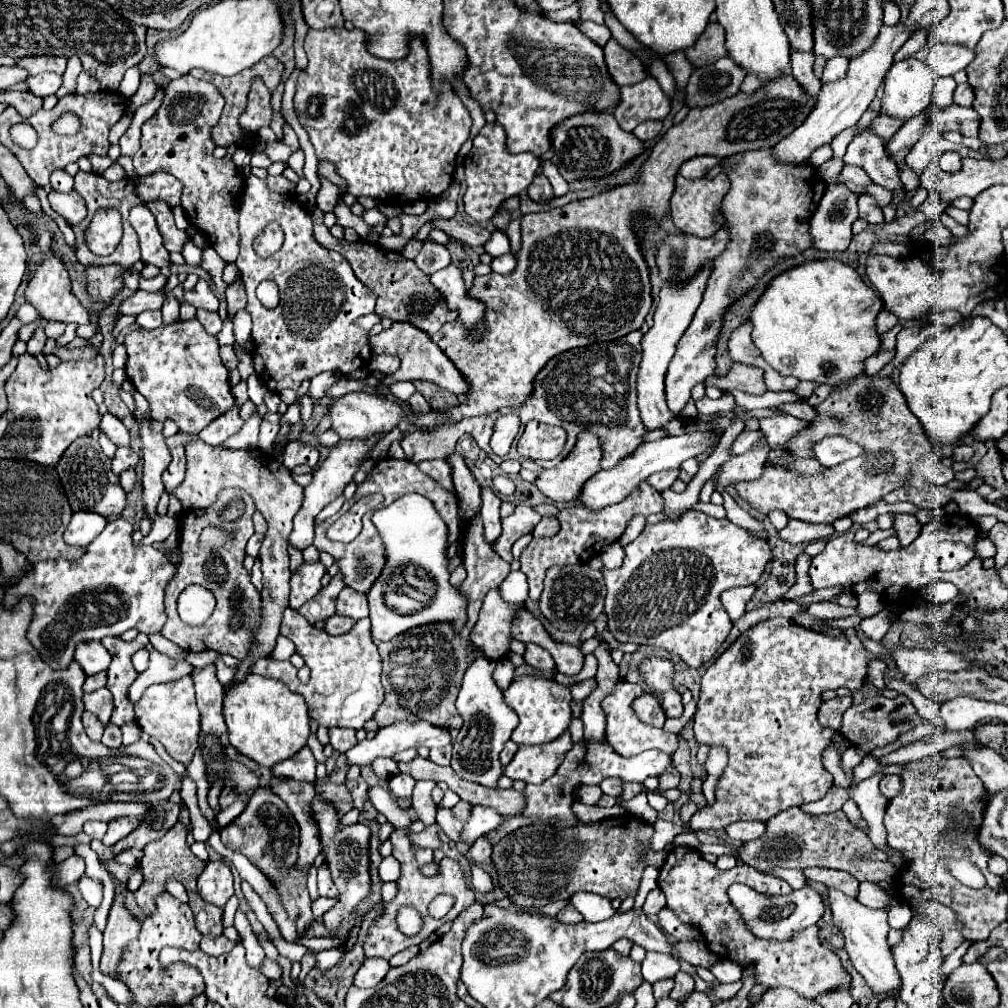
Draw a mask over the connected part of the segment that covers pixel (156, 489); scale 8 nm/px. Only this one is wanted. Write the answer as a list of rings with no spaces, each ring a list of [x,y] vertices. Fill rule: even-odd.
[[[133,391],[133,399],[135,399],[135,419],[139,421],[139,433],[143,439],[143,499],[149,519],[153,519],[159,497],[165,491],[161,473],[167,469],[171,453],[163,439],[163,423],[153,421],[153,417],[149,417],[149,403],[145,401],[145,397]]]

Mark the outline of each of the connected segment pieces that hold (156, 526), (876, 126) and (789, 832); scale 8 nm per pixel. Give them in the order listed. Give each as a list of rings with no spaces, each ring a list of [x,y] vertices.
[[[156,513],[152,523],[152,530],[149,535],[144,537],[140,542],[133,542],[133,544],[136,547],[139,547],[144,545],[152,545],[156,542],[162,542],[177,529],[178,523],[175,518]]]
[[[879,115],[879,117],[875,117],[875,119],[869,123],[869,127],[865,127],[861,133],[873,131],[873,133],[877,133],[879,137],[883,137],[885,141],[889,141],[891,135],[893,135],[901,125],[903,125],[903,123],[897,121],[897,119],[893,119],[893,117],[883,117],[883,115]]]
[[[791,807],[771,817],[765,825],[767,831],[763,837],[743,843],[739,847],[741,859],[747,865],[755,867],[757,871],[765,871],[769,867],[787,867],[787,869],[827,867],[847,871],[859,881],[875,881],[875,883],[893,883],[899,875],[899,869],[893,863],[869,859],[869,855],[875,851],[875,845],[861,827],[855,827],[849,821],[849,817],[843,811],[811,817],[805,815],[799,807]]]

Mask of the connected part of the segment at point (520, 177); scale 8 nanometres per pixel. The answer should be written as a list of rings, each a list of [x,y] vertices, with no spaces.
[[[487,123],[473,139],[473,149],[465,157],[465,181],[467,181],[467,191],[463,197],[465,213],[477,223],[487,223],[497,213],[497,209],[503,205],[505,199],[519,195],[531,185],[539,166],[540,158],[533,153],[511,155],[505,149],[503,127],[497,123]]]

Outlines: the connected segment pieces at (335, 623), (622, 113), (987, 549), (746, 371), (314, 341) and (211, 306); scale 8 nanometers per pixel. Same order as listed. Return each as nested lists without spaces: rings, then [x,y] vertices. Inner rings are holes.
[[[335,613],[333,617],[325,619],[325,631],[331,635],[341,635],[341,633],[347,633],[353,627],[353,623],[355,621],[351,617],[341,617]]]
[[[647,77],[637,85],[621,87],[621,101],[613,111],[623,131],[633,131],[647,119],[665,119],[671,111],[671,99],[659,87],[655,77]]]
[[[981,537],[977,541],[977,547],[975,547],[975,553],[981,557],[981,559],[987,559],[991,555],[995,555],[995,545],[987,539],[987,537]]]
[[[733,363],[729,373],[725,377],[707,377],[705,385],[713,385],[721,391],[731,391],[731,389],[739,389],[739,391],[745,391],[745,393],[753,393],[753,395],[763,395],[767,389],[765,389],[765,383],[763,383],[763,373],[761,369],[757,367],[747,367],[747,365],[741,365],[741,363]]]
[[[253,175],[245,179],[243,195],[245,199],[239,211],[241,251],[235,263],[247,289],[247,311],[253,317],[251,337],[255,341],[253,361],[257,375],[263,377],[271,391],[279,393],[285,387],[297,391],[305,379],[323,371],[347,375],[365,367],[371,361],[369,335],[355,325],[355,319],[373,313],[373,293],[355,277],[349,261],[341,253],[325,249],[313,239],[311,215],[295,197],[269,191],[267,183]],[[271,221],[281,225],[285,241],[273,259],[261,259],[253,253],[253,243]],[[265,279],[279,285],[281,303],[275,309],[267,309],[255,297],[255,287]]]
[[[199,279],[197,285],[191,291],[185,291],[185,301],[191,303],[195,309],[207,309],[207,311],[217,311],[219,309],[219,299],[213,295],[211,285],[205,279]]]

